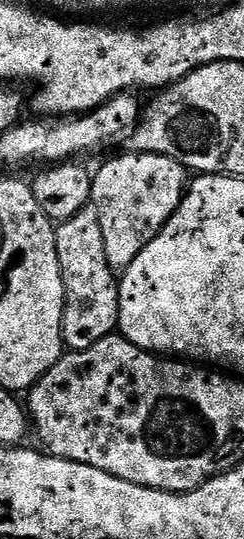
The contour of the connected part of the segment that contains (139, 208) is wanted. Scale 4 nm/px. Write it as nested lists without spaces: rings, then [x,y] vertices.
[[[128,151],[127,156],[115,156],[112,160],[107,160],[100,166],[99,172],[94,173],[91,182],[91,204],[97,210],[97,218],[101,222],[101,234],[105,237],[105,258],[109,258],[109,266],[116,270],[125,270],[133,262],[133,258],[137,258],[137,254],[141,254],[141,250],[145,250],[145,246],[149,246],[149,242],[153,242],[153,238],[157,238],[157,234],[169,222],[169,218],[175,211],[179,209],[179,203],[183,200],[183,193],[189,184],[189,172],[182,164],[178,164],[173,158],[168,156],[159,156],[155,152],[133,152]]]

